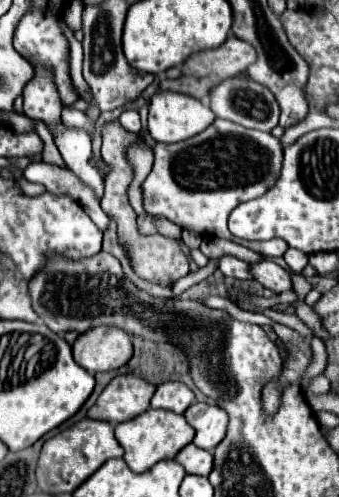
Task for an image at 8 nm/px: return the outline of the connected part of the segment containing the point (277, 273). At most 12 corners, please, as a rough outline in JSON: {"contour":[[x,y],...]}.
{"contour":[[270,259],[250,273],[274,293],[292,289],[290,273]]}

